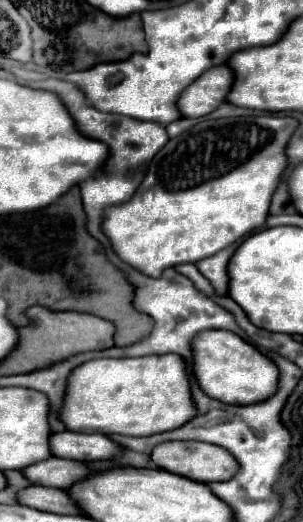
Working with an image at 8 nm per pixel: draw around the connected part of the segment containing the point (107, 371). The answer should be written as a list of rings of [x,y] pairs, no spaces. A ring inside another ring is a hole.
[[[177,354],[139,358],[95,358],[73,368],[59,418],[67,430],[153,436],[183,426],[195,414],[185,364]]]

